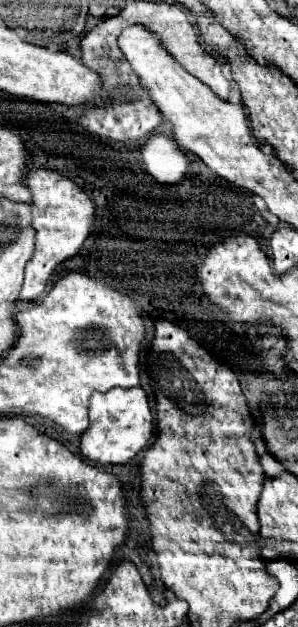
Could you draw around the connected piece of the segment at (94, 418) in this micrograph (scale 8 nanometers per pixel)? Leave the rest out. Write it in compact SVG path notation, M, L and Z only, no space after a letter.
M113 388L105 394L95 392L89 398L89 428L79 438L79 452L83 458L101 464L125 464L143 452L155 438L151 408L143 388Z

